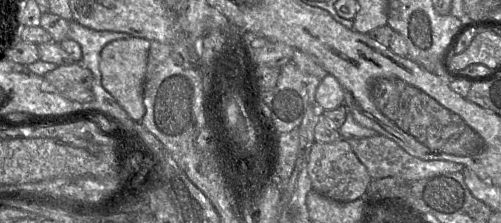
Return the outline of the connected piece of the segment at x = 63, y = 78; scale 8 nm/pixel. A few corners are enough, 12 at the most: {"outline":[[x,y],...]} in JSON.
{"outline":[[80,62],[44,75],[72,102],[93,101],[93,74]]}

